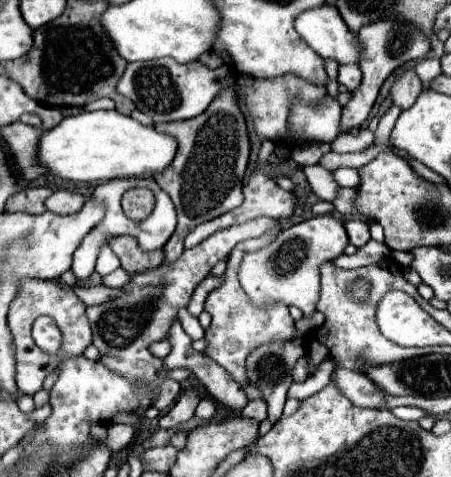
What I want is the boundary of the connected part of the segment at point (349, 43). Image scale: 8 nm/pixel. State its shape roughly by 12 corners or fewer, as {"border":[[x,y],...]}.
{"border":[[335,7],[301,13],[295,29],[323,59],[359,63],[361,43]]}

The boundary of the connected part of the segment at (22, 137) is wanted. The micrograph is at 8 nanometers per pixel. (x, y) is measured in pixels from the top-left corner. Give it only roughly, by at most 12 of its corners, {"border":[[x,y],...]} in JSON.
{"border":[[21,121],[1,127],[1,135],[23,179],[45,175],[37,163],[43,129]]}

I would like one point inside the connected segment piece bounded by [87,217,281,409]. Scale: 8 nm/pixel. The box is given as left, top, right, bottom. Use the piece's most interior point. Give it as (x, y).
(123, 328)

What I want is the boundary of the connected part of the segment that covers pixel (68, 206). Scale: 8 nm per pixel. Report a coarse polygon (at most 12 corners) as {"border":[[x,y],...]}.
{"border":[[55,191],[45,207],[57,215],[71,215],[83,207],[77,193]]}

